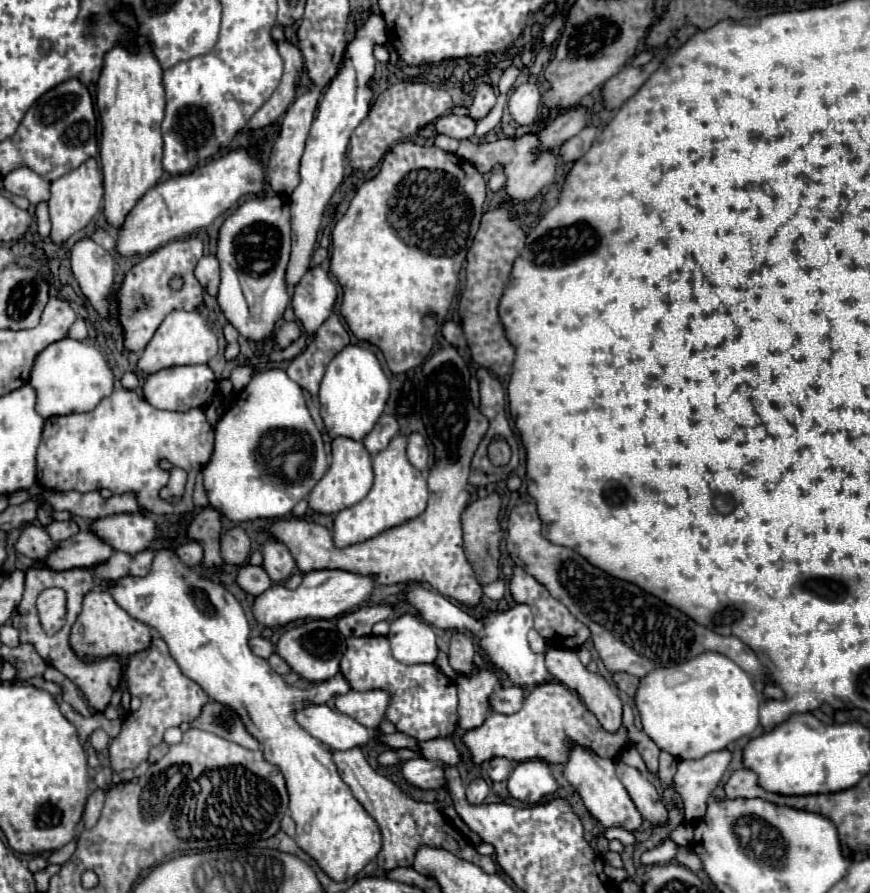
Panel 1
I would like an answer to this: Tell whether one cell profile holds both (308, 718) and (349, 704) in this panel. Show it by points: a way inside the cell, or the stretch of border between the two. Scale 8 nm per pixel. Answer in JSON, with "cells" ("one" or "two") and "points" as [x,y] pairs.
{"cells":"two","points":[[333,706],[335,710],[348,717],[352,717],[354,721],[357,721],[360,725],[365,725],[374,732]]}

